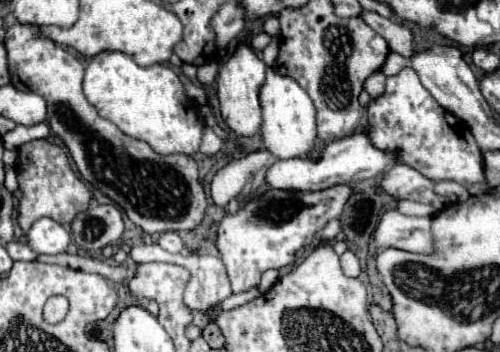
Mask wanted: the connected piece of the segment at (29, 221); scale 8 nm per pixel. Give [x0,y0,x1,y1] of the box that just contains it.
[17,141,93,233]

